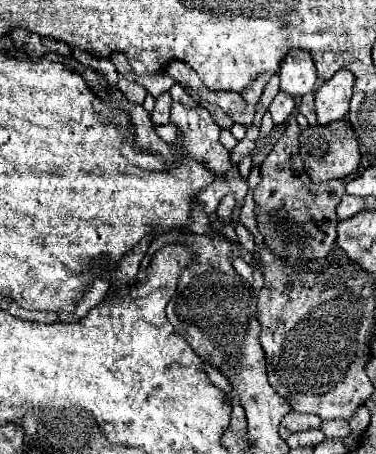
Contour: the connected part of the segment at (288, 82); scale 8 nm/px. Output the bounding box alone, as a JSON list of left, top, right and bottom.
[279,50,317,98]

